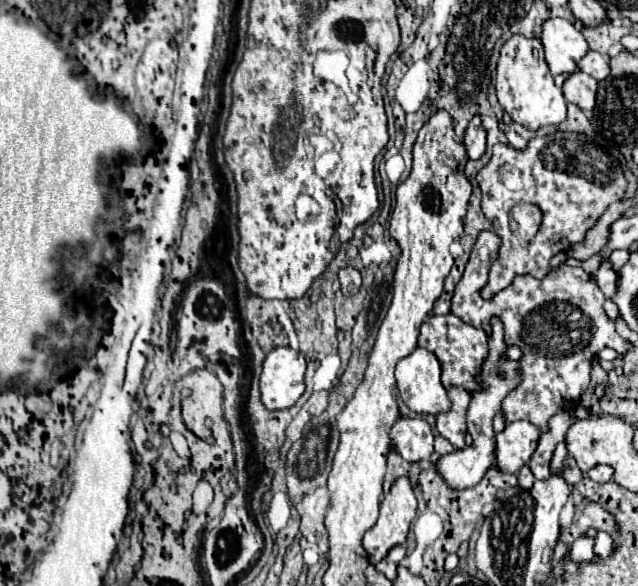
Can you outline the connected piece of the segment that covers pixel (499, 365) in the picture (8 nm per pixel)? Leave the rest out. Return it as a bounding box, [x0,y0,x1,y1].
[437,317,521,489]

